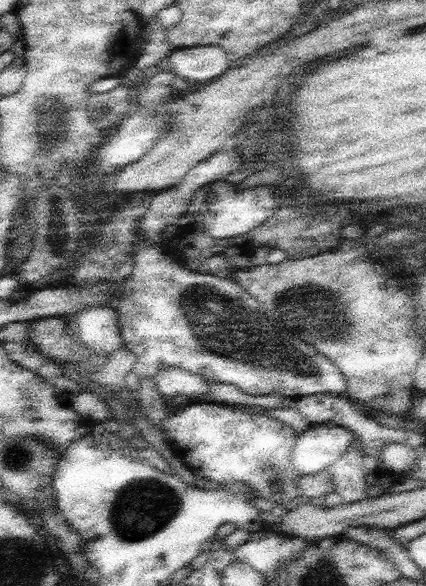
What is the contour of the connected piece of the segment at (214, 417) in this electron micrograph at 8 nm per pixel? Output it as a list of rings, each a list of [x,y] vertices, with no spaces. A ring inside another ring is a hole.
[[[190,402],[182,410],[174,412],[171,417],[166,416],[161,422],[161,427],[173,453],[182,460],[182,463],[192,471],[196,478],[207,478],[220,485],[236,481],[250,487],[252,491],[256,491],[261,499],[276,503],[278,506],[292,503],[294,499],[302,496],[300,486],[298,486],[298,481],[302,480],[302,477],[292,468],[290,460],[299,433],[284,421],[274,416],[268,416],[267,412],[250,414],[242,412],[242,409],[237,409],[233,405],[216,402]]]

